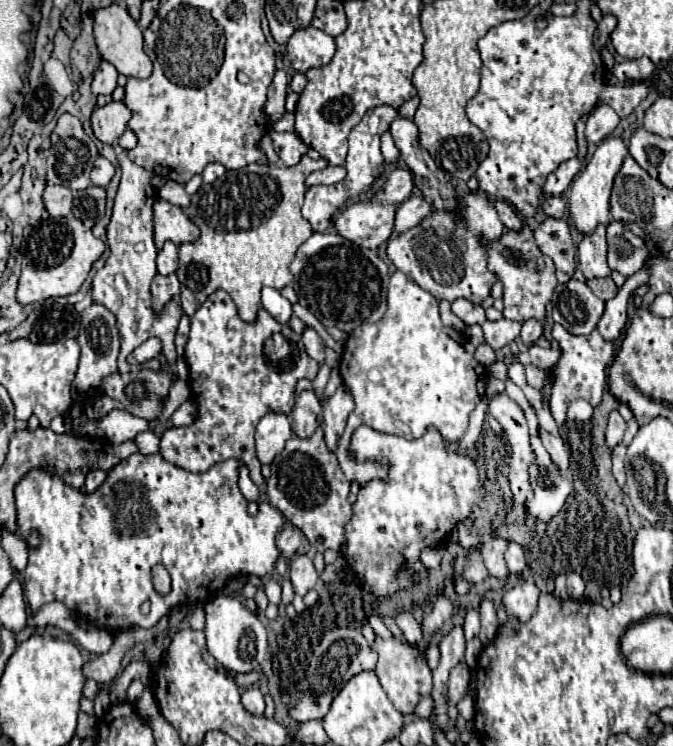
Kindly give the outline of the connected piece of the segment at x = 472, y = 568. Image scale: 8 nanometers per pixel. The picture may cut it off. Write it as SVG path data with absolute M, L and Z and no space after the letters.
M472 552L470 558L456 558L454 562L454 576L468 580L468 582L482 582L488 578L488 570L482 562L480 552Z

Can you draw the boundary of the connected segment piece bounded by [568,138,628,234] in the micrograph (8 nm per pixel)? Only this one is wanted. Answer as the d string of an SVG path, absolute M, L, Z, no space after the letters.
M606 138L594 152L592 160L586 164L584 172L580 172L570 188L570 216L568 222L572 224L572 228L576 228L582 234L590 234L594 232L594 228L598 224L608 226L612 222L612 214L610 214L610 190L612 190L612 180L616 176L616 172L620 170L624 156L628 154L628 144L622 138Z

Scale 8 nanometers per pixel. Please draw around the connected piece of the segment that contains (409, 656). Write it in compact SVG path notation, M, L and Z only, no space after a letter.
M376 638L372 648L378 652L378 666L376 666L376 676L382 684L382 688L386 690L388 698L392 700L392 704L404 714L410 716L416 708L416 704L430 694L432 690L432 670L426 664L426 658L422 656L422 652L418 648L412 648L410 644L390 638L390 640L382 640Z

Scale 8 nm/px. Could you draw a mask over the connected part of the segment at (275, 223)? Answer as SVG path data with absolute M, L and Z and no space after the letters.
M302 156L296 166L270 166L270 164L250 164L242 170L226 170L222 178L216 178L212 184L202 184L200 190L192 196L190 206L184 208L184 214L200 228L200 236L194 242L180 244L180 266L176 270L180 280L180 302L186 316L192 316L202 302L216 290L224 288L236 302L238 314L244 322L254 322L260 306L262 286L284 288L290 284L292 274L288 270L298 246L312 236L310 224L302 218L300 208L304 204L304 180L312 170L326 168L326 162L312 160Z

